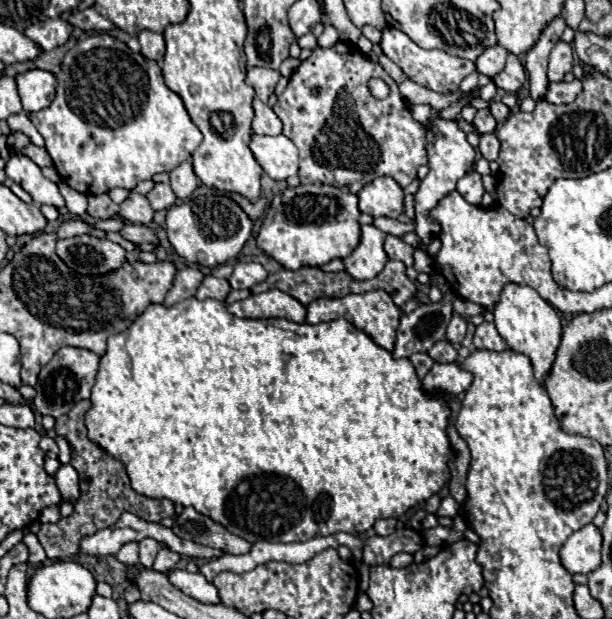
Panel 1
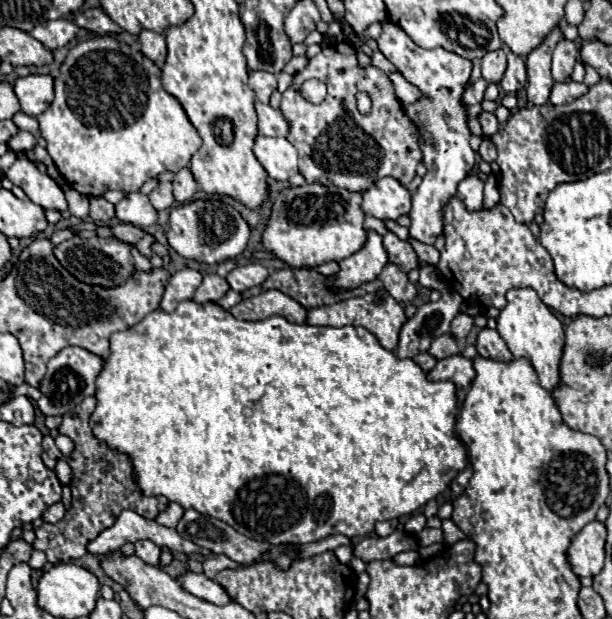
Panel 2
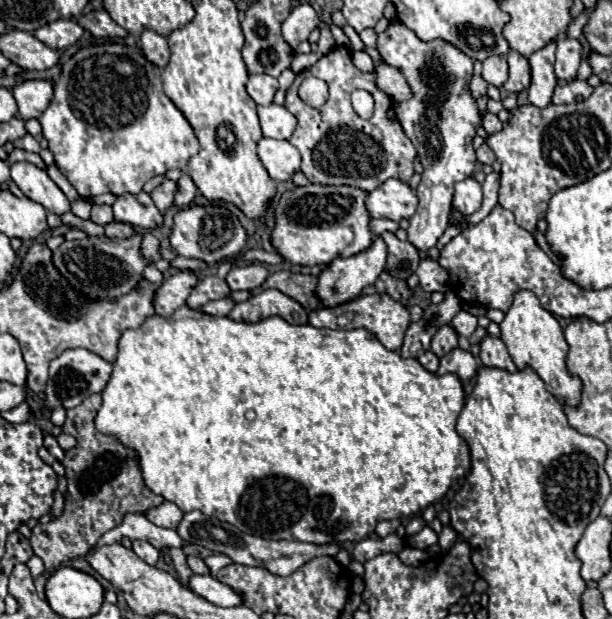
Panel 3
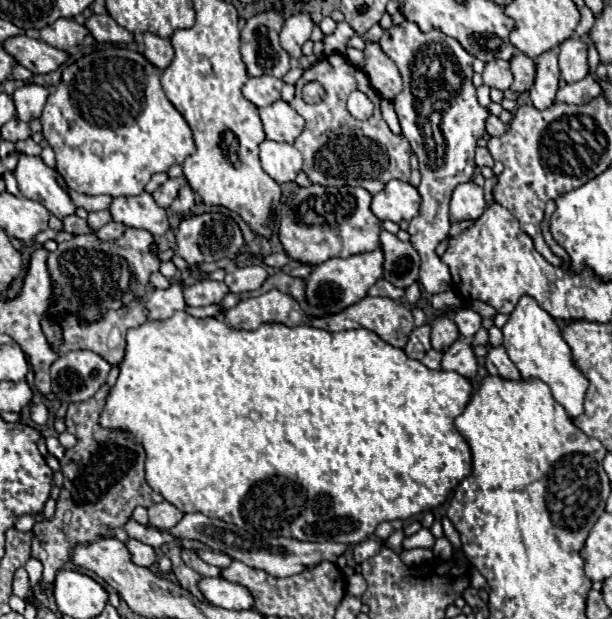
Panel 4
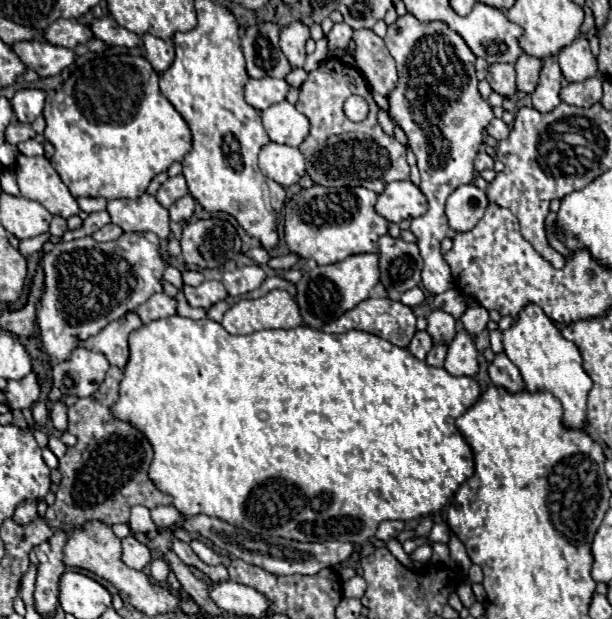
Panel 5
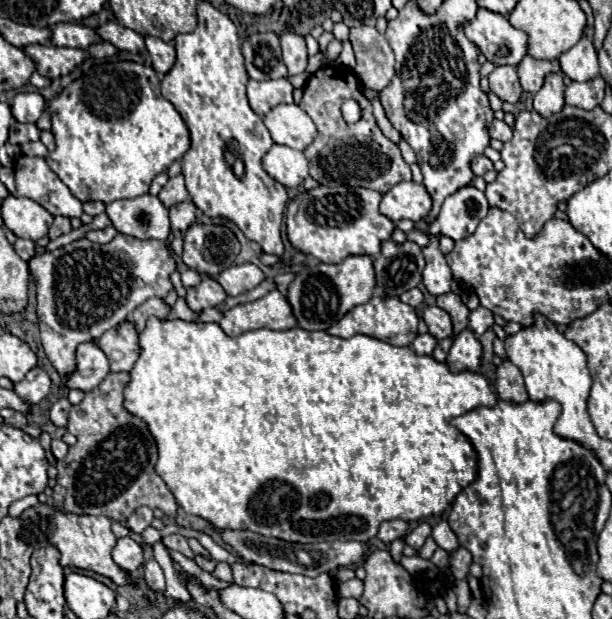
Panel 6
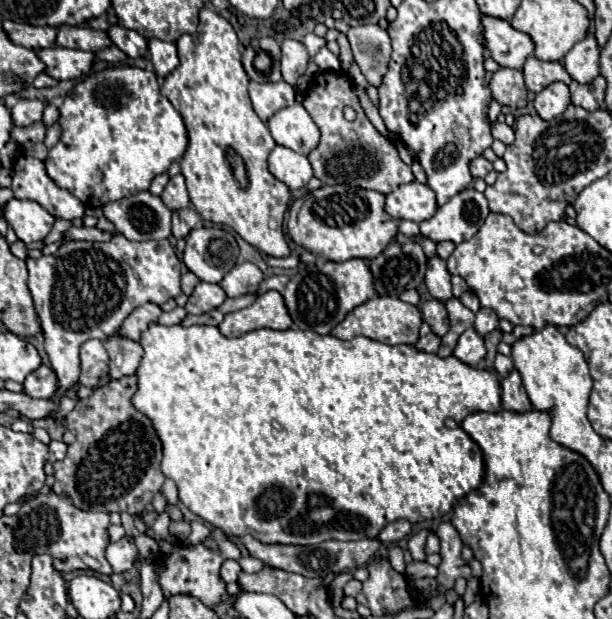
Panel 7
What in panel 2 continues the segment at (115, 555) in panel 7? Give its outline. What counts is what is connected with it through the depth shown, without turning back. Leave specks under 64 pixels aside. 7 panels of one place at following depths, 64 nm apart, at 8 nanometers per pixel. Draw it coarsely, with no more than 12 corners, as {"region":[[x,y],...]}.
{"region":[[138,540],[136,556],[146,564],[160,562],[160,548],[150,540]]}

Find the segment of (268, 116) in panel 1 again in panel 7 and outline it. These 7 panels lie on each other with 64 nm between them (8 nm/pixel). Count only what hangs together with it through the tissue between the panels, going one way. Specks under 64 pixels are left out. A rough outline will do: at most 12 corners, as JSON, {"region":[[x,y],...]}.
{"region":[[302,102],[276,112],[268,128],[276,144],[306,156],[320,130]]}

